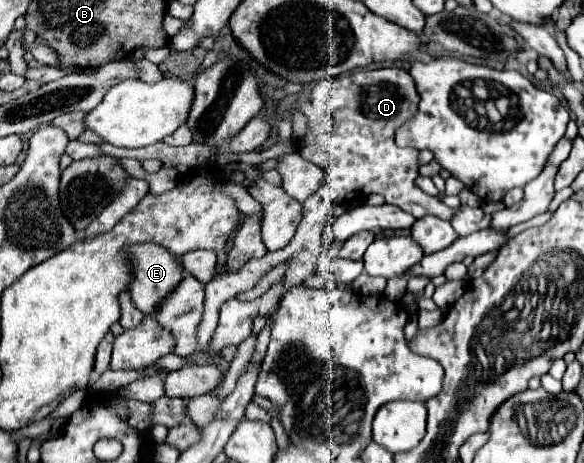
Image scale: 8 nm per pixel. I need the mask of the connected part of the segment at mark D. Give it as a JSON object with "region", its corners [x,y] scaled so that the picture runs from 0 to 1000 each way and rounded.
{"region":[[[661,145],[640,153],[603,153],[551,175],[551,188],[555,188],[555,218],[558,218],[555,248],[545,257],[538,274],[524,283],[521,300],[514,305],[510,330],[531,352],[541,352],[558,369],[555,400],[521,438],[521,473],[510,486],[507,512],[493,533],[473,546],[455,546],[449,559],[428,564],[428,572],[414,577],[408,590],[380,590],[377,598],[363,603],[353,616],[349,689],[339,706],[339,754],[356,749],[373,698],[377,659],[384,650],[404,641],[414,629],[432,624],[449,594],[455,594],[466,577],[486,568],[510,542],[548,538],[555,490],[568,477],[565,473],[568,443],[582,443],[592,434],[623,434],[630,421],[647,417],[668,443],[692,451],[712,473],[726,464],[747,464],[753,473],[771,477],[777,460],[784,460],[784,451],[764,447],[757,443],[753,430],[736,425],[723,408],[716,408],[716,400],[709,395],[712,382],[719,378],[716,326],[705,317],[685,322],[675,309],[678,279],[688,274],[702,253],[709,253],[719,222],[712,179],[695,149]]]}

